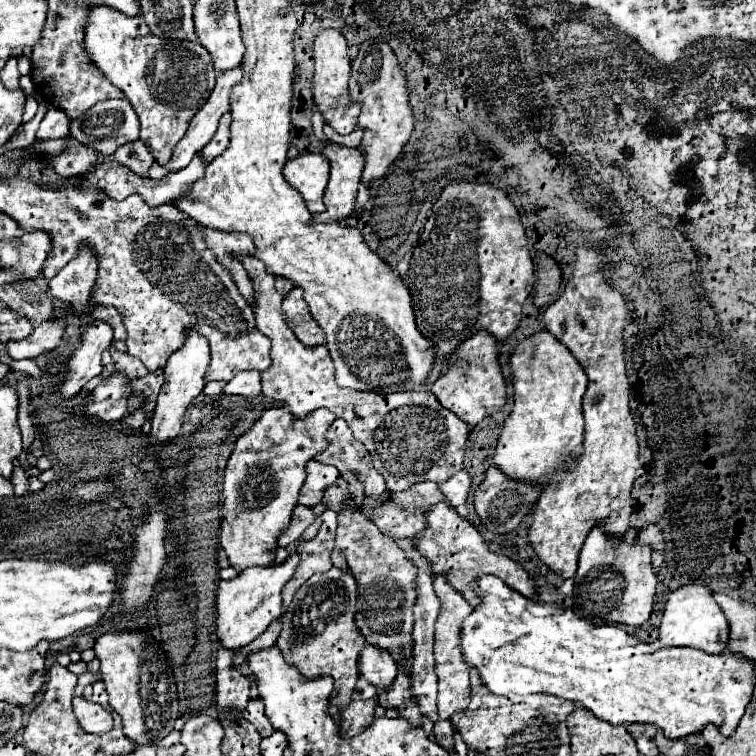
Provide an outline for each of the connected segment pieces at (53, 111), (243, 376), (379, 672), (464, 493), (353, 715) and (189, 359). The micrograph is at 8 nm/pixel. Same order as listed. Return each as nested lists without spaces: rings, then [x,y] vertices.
[[[51,107],[45,115],[45,119],[41,121],[39,129],[37,129],[37,139],[39,141],[47,141],[47,139],[61,139],[65,135],[69,135],[69,117],[65,115],[65,111]]]
[[[241,371],[237,373],[223,389],[227,395],[241,395],[241,397],[257,397],[261,393],[261,379],[259,371]]]
[[[365,645],[359,657],[359,675],[365,677],[377,689],[387,689],[397,677],[397,665],[385,649]]]
[[[463,469],[463,471],[455,473],[451,479],[447,479],[445,483],[441,483],[439,489],[441,489],[441,493],[447,497],[447,501],[449,501],[451,507],[459,507],[459,505],[463,505],[465,499],[469,497],[473,485],[471,485],[469,473]]]
[[[375,699],[367,701],[351,701],[343,711],[341,711],[341,721],[339,721],[339,733],[341,737],[349,739],[359,735],[363,729],[367,729],[373,723],[373,709],[375,709]]]
[[[195,331],[187,333],[185,345],[169,357],[167,367],[165,367],[165,383],[163,383],[161,393],[157,397],[157,409],[155,409],[155,415],[151,419],[151,425],[153,425],[151,433],[149,433],[151,445],[165,445],[165,443],[179,437],[187,407],[205,387],[203,375],[205,375],[207,367],[209,367],[209,343],[205,341],[205,337],[201,337]]]

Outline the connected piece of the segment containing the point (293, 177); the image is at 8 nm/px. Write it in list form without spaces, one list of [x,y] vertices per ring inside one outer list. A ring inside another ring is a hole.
[[[303,153],[289,159],[283,167],[283,175],[305,199],[311,213],[325,211],[323,191],[329,181],[329,159],[321,153]]]

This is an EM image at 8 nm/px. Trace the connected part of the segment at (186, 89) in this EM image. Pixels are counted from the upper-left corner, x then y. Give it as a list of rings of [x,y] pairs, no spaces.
[[[93,7],[85,31],[85,45],[91,61],[123,89],[139,121],[141,139],[157,163],[171,159],[173,147],[187,131],[191,117],[205,105],[215,85],[215,69],[209,51],[199,41],[165,41],[153,37],[143,17],[125,17],[111,7]]]

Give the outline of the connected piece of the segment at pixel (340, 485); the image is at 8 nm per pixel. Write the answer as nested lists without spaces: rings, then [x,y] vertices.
[[[339,477],[327,491],[323,501],[329,505],[329,509],[333,511],[341,511],[341,505],[345,505],[345,501],[349,501],[351,509],[357,509],[357,505],[353,503],[353,495],[347,489],[347,481],[343,477]]]

